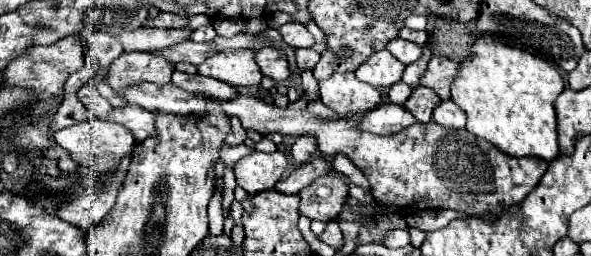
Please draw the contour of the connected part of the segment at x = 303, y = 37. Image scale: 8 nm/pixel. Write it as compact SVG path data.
M292 21L292 23L282 25L278 31L280 31L282 39L284 39L288 45L296 47L296 49L298 49L298 47L312 47L312 45L314 45L312 35L306 31L306 27L304 27L302 23Z

